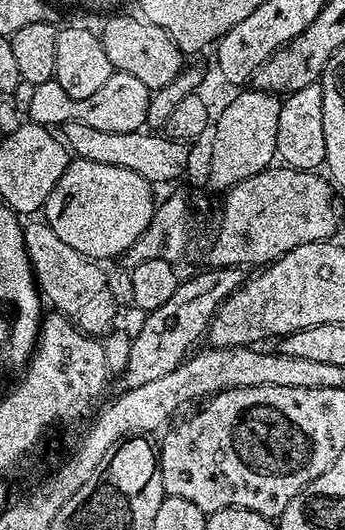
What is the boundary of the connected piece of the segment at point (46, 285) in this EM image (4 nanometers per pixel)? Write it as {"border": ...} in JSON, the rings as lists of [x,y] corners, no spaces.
{"border":[[[45,221],[29,222],[23,227],[22,235],[30,266],[33,268],[35,281],[38,283],[43,299],[49,305],[52,304],[53,311],[64,315],[75,327],[89,336],[103,337],[106,330],[101,326],[107,323],[107,326],[113,325],[118,316],[116,298],[110,280],[101,267],[103,265],[84,257],[68,244],[64,244],[64,240],[56,236],[56,232],[53,232]]]}

